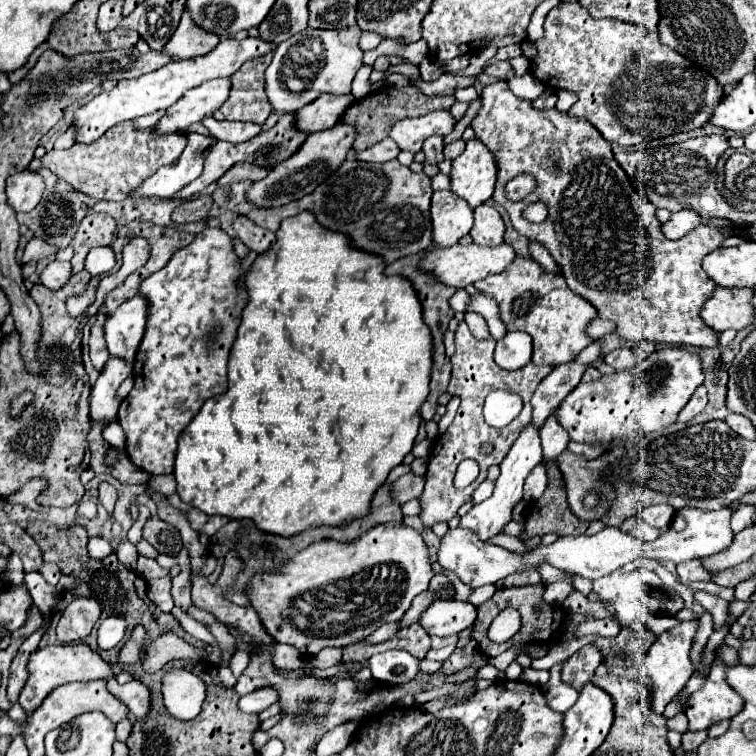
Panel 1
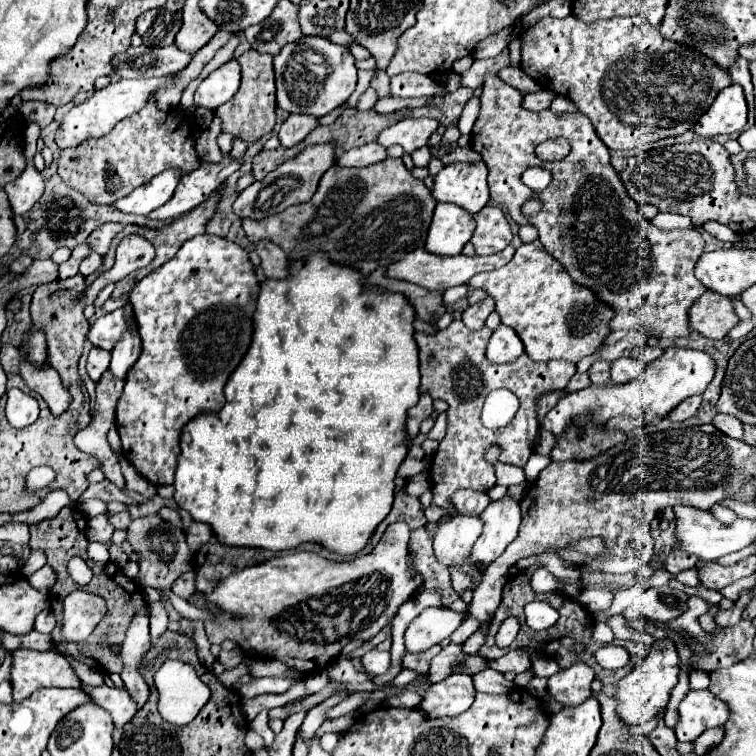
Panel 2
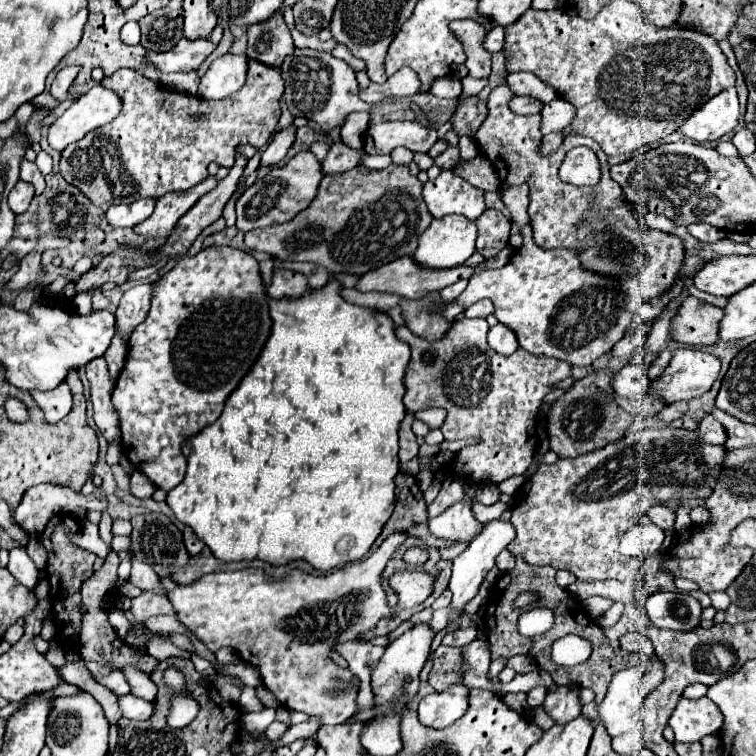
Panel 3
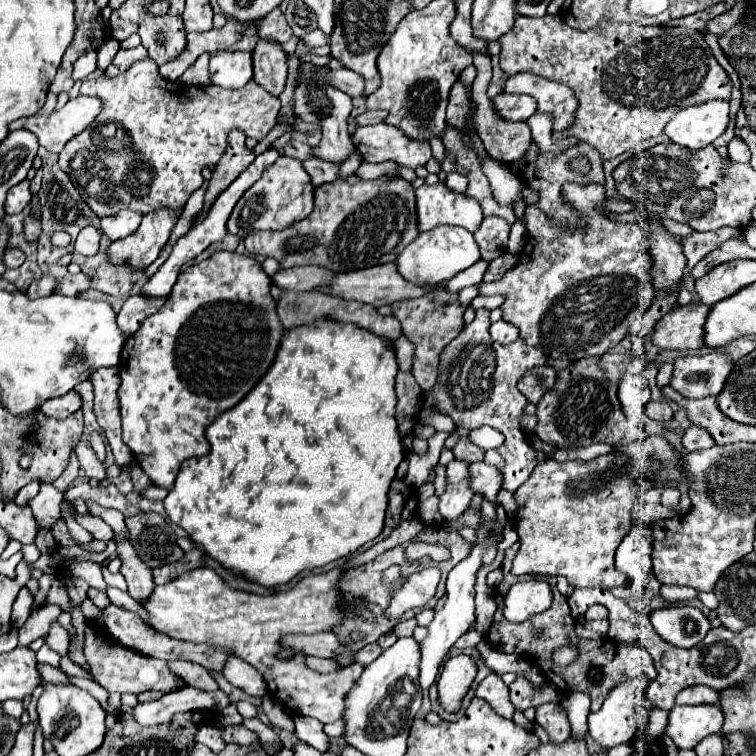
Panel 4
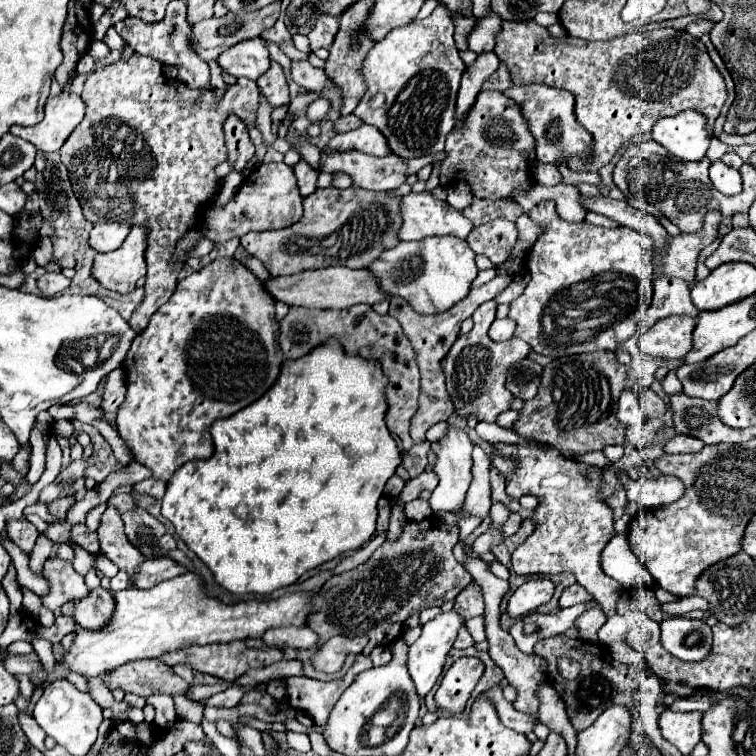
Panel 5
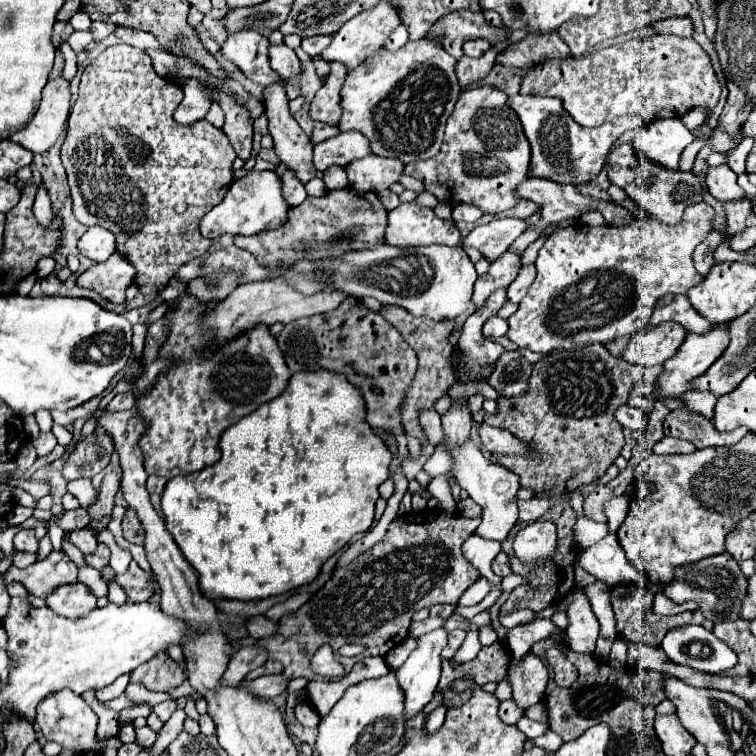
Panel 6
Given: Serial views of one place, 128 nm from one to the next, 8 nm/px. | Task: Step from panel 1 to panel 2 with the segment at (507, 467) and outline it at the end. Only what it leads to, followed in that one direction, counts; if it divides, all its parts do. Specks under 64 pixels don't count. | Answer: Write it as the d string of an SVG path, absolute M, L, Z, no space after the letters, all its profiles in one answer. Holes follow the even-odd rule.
M504 496L502 500L488 504L480 518L484 522L484 530L468 554L468 572L476 576L484 574L488 564L494 562L518 536L520 506L510 496Z

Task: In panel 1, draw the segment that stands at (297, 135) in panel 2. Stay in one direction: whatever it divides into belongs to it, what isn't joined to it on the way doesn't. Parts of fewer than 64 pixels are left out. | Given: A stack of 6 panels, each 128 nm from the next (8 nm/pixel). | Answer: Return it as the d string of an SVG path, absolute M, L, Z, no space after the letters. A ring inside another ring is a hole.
M352 94L320 96L320 100L314 100L312 104L296 112L296 126L300 128L300 132L306 132L306 134L328 130L340 120L340 116L344 114L344 110L352 100L354 100Z

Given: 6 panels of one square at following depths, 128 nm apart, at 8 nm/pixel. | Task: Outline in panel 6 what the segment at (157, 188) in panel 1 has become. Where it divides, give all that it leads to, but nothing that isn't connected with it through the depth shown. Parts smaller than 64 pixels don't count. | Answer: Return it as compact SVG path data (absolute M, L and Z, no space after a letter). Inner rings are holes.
M92 226L80 236L78 248L80 248L80 254L90 258L92 262L104 262L116 250L116 240L114 240L112 232L104 230L100 226Z

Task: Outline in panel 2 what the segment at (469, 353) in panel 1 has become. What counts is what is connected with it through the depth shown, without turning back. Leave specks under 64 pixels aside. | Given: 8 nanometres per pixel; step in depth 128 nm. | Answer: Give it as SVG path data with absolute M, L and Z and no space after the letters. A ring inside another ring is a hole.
M454 320L446 330L438 330L436 334L414 334L414 340L418 344L422 376L420 394L428 392L432 398L442 398L448 404L446 438L440 442L440 448L432 458L432 502L442 508L450 506L450 496L460 488L488 492L496 484L494 466L484 460L486 448L490 446L500 446L502 464L514 464L524 468L530 454L534 452L534 440L540 428L536 414L538 396L552 390L562 390L568 384L568 380L576 374L576 364L572 362L534 362L528 354L522 354L518 360L510 364L494 364L484 354L488 336L490 328L484 326L482 330L468 330L462 320ZM496 388L508 388L510 392L514 392L520 400L520 408L506 428L490 430L482 426L480 412L484 398Z

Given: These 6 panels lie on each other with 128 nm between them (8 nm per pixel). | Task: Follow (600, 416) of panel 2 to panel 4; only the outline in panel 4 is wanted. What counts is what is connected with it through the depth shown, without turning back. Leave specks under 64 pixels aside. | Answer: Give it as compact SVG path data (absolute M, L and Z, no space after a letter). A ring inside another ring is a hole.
M712 352L706 356L676 358L670 386L686 398L718 396L732 368L734 362L730 360L730 356L720 352Z

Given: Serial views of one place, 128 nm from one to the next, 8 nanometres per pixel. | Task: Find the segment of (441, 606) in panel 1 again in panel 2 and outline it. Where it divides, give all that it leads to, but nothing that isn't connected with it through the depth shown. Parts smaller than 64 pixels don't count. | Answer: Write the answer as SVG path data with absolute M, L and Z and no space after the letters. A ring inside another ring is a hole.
M426 608L420 616L412 620L404 634L406 652L424 652L434 644L448 638L464 620L464 614L452 612L448 608Z

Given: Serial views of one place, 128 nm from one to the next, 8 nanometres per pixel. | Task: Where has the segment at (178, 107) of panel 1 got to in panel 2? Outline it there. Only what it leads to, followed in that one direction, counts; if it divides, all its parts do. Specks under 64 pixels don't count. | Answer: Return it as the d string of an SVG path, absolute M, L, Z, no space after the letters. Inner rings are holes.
M236 58L222 64L206 80L200 82L194 102L200 108L216 110L220 104L228 102L240 88L240 64Z

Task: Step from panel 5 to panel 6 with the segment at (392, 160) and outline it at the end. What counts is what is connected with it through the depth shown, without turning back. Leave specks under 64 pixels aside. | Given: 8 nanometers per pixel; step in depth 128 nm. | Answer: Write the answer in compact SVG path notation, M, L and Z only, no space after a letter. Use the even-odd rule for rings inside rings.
M366 156L348 164L348 180L350 186L358 192L382 192L402 176L404 164L396 158L380 158L380 156Z

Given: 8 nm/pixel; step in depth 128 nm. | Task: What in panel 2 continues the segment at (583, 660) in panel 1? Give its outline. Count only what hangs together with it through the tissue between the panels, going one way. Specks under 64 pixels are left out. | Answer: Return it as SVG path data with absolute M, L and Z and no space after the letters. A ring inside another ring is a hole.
M578 662L568 670L554 674L548 680L548 692L564 708L574 708L592 696L590 692L592 680L594 680L592 668L584 662Z

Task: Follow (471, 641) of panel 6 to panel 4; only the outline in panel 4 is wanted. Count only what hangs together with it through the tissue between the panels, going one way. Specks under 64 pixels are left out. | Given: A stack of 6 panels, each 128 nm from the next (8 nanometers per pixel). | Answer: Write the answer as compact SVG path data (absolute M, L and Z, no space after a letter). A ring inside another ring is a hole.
M474 462L470 464L470 478L472 478L472 488L484 494L484 498L494 502L494 508L498 508L496 494L502 488L502 474L496 470L496 466L488 466L486 462ZM496 554L492 564L482 564L480 570L476 572L476 622L474 622L474 630L480 634L488 632L488 626L494 620L494 612L496 612L496 602L492 596L492 590L486 584L486 576L502 566L502 554Z

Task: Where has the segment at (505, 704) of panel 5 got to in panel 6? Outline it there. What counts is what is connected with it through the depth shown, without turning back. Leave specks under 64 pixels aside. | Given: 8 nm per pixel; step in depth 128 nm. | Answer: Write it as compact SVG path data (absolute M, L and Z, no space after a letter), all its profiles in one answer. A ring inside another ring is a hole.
M522 716L516 726L518 726L518 730L522 730L530 740L542 736L542 734L548 730L548 724L546 724L546 722L534 722L534 720L526 718L526 716Z

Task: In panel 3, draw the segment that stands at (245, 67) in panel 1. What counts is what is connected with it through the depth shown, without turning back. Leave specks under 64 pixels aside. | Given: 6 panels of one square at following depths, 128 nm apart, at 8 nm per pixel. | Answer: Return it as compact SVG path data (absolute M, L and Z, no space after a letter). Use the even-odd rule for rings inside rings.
M250 60L248 64L248 80L242 90L222 100L204 100L200 96L178 92L162 82L154 82L144 78L132 70L118 70L110 78L100 82L104 88L112 90L122 100L122 110L118 118L110 124L104 124L98 130L92 130L84 136L84 140L70 144L60 158L60 174L74 186L84 192L86 198L100 210L108 210L112 204L132 204L140 198L160 198L168 192L184 192L198 182L208 178L206 166L210 162L216 164L232 164L236 146L252 144L254 148L262 148L280 118L280 96L284 92L284 80L278 68L264 68L264 64L256 64Z

